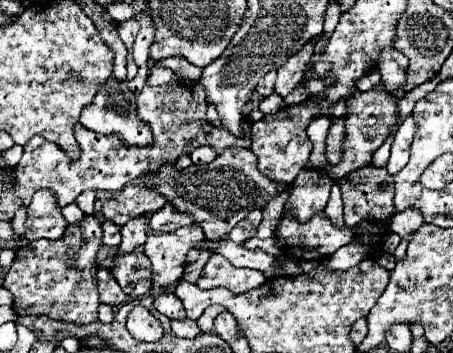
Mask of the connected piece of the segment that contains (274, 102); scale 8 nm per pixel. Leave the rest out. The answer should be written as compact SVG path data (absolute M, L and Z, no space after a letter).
M272 93L272 95L264 97L264 99L260 101L260 105L258 105L258 109L260 109L264 115L276 113L280 107L284 107L284 99L282 99L278 93Z

